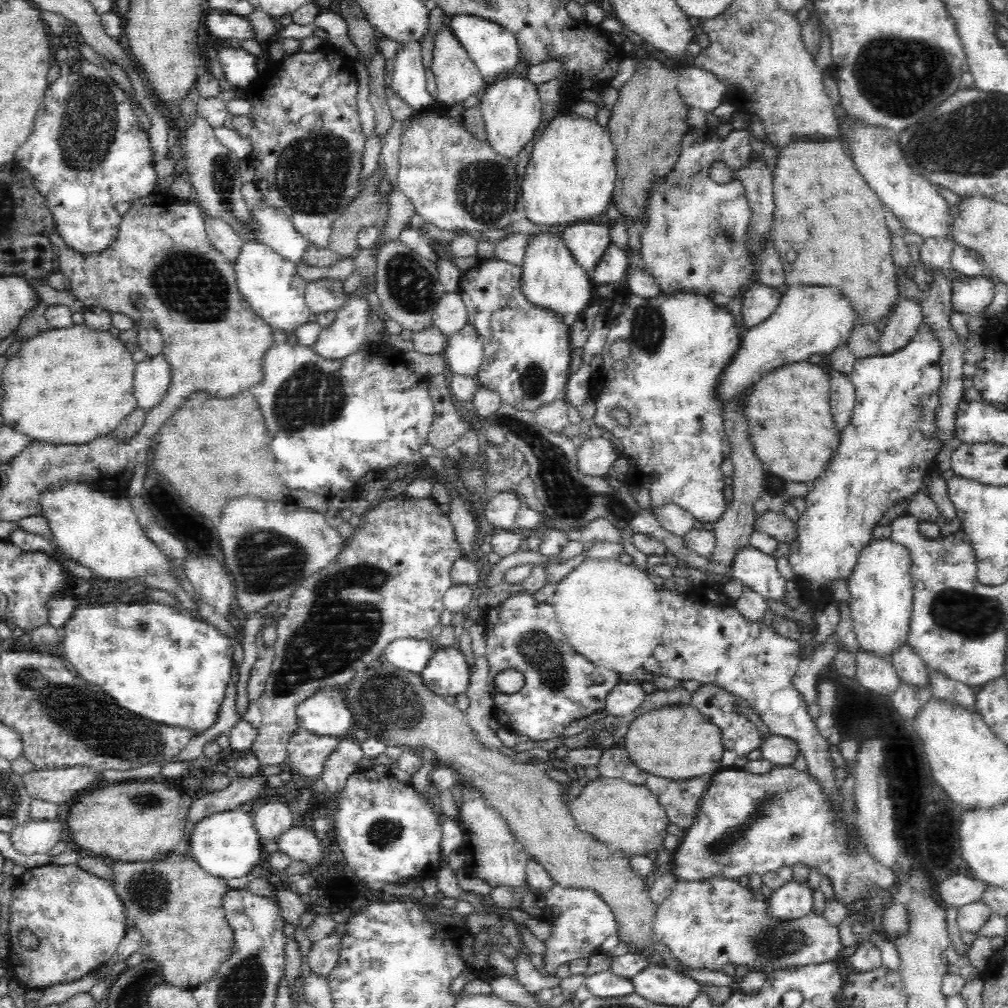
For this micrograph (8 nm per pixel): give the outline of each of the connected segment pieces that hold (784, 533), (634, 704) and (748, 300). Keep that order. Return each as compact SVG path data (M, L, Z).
M767 510L764 514L756 515L754 530L768 533L780 544L796 543L796 523L792 522L784 511Z
M638 679L619 682L606 696L606 714L622 716L638 708L648 695Z
M757 283L751 285L742 300L742 316L745 327L752 328L766 321L779 305L780 295L771 286Z

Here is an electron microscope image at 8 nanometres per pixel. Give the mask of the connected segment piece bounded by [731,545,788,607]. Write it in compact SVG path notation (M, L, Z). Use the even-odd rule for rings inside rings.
M752 545L745 546L734 556L731 570L731 576L752 587L766 600L788 607L788 602L784 602L788 596L787 580L778 572L777 561L772 555Z

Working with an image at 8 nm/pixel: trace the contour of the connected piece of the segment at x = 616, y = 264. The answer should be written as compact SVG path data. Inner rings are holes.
M610 243L600 258L591 279L596 284L620 283L628 268L627 256L614 243Z

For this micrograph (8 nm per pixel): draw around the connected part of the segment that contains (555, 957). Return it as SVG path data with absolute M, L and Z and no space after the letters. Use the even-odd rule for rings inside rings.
M555 885L550 892L539 896L540 904L554 927L552 938L545 942L547 950L542 961L544 970L549 975L554 975L561 965L567 964L572 958L592 956L599 950L604 940L618 930L610 905L604 902L602 895L597 891L585 887ZM560 911L562 914L559 914Z

